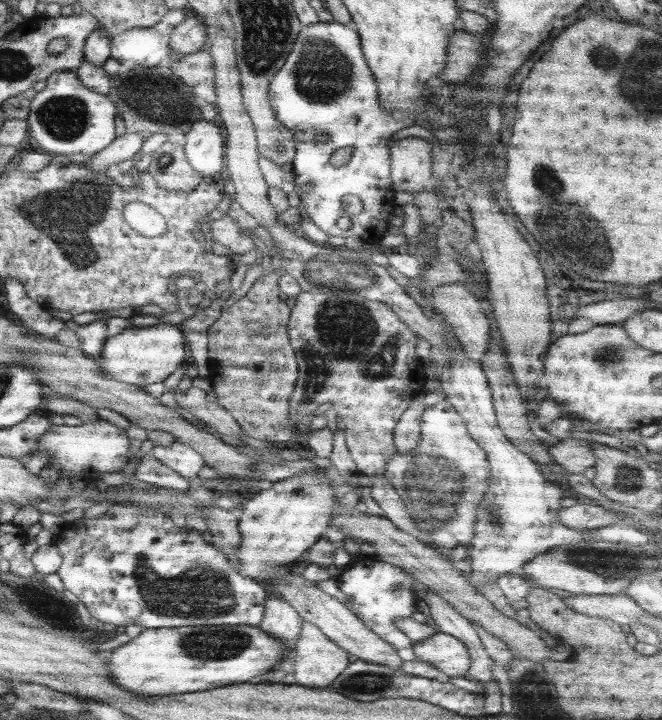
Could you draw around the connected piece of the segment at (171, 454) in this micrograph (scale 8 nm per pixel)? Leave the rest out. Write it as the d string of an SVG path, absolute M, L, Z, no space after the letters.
M174 442L168 446L155 446L150 450L167 468L183 476L189 482L201 483L198 473L205 465L205 460L193 448Z

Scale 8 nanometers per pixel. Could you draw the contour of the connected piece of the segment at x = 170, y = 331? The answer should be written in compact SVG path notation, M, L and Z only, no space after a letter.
M154 324L144 328L132 327L120 334L108 336L100 358L96 358L101 375L123 383L144 387L164 382L180 364L184 364L185 336L179 326Z

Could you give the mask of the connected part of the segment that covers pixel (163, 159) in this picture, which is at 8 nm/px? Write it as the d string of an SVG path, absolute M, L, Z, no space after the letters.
M162 143L152 153L153 161L147 171L156 185L166 192L188 193L203 182L203 177L184 158L184 150L172 144Z

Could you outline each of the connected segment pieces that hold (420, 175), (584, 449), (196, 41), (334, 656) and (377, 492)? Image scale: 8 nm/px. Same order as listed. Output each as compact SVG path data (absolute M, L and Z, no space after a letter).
M408 137L390 146L391 184L393 190L416 196L431 186L432 144L426 139Z
M566 439L548 447L549 455L566 474L583 474L596 464L593 446L584 439Z
M195 15L188 16L173 28L169 47L177 55L194 54L207 41L207 28Z
M303 621L294 655L294 684L306 688L330 686L351 664L352 657L317 626Z
M385 476L372 477L370 496L382 508L383 516L392 520L400 530L420 538L420 532L416 530L412 517L406 510L398 491L387 481Z

